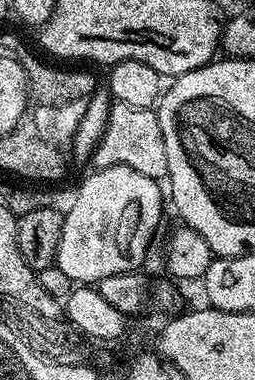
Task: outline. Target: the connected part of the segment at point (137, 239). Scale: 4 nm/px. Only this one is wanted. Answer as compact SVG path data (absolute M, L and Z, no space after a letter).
M113 166L112 168L104 168L103 170L95 169L93 173L88 175L79 186L76 186L74 190L75 203L72 210L64 214L64 228L60 232L60 248L58 249L58 261L56 265L60 268L60 272L65 272L76 284L96 284L100 280L104 280L104 276L116 276L116 272L137 271L151 253L150 241L153 240L154 233L157 232L158 225L162 222L162 198L164 202L164 190L163 187L162 190L158 187L161 186L159 179L143 176L141 172L136 172L136 168L128 168L127 166Z

